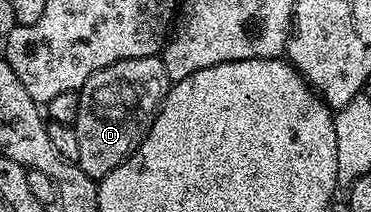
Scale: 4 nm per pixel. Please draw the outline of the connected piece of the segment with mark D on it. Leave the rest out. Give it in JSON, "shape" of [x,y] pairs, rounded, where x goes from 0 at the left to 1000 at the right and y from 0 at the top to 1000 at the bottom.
{"shape":[[[429,259],[396,264],[394,274],[350,274],[329,292],[307,292],[264,349],[253,349],[213,420],[216,495],[210,500],[210,557],[202,575],[205,627],[210,632],[210,774],[243,840],[261,858],[280,844],[296,802],[307,802],[350,722],[385,670],[431,500],[442,481],[442,448],[450,443],[458,382],[447,349],[447,311]]]}

